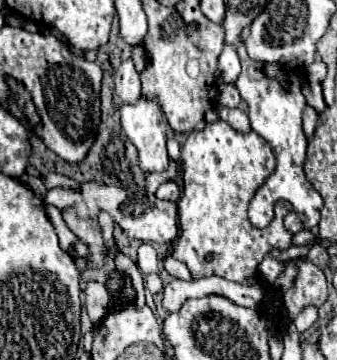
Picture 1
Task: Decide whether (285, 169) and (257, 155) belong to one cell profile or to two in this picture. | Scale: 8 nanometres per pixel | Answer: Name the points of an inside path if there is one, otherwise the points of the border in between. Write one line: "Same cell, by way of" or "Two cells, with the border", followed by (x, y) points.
Two cells, with the border (252, 130), (271, 145), (275, 154), (276, 165), (273, 173), (257, 189), (253, 200), (249, 203), (248, 212)

